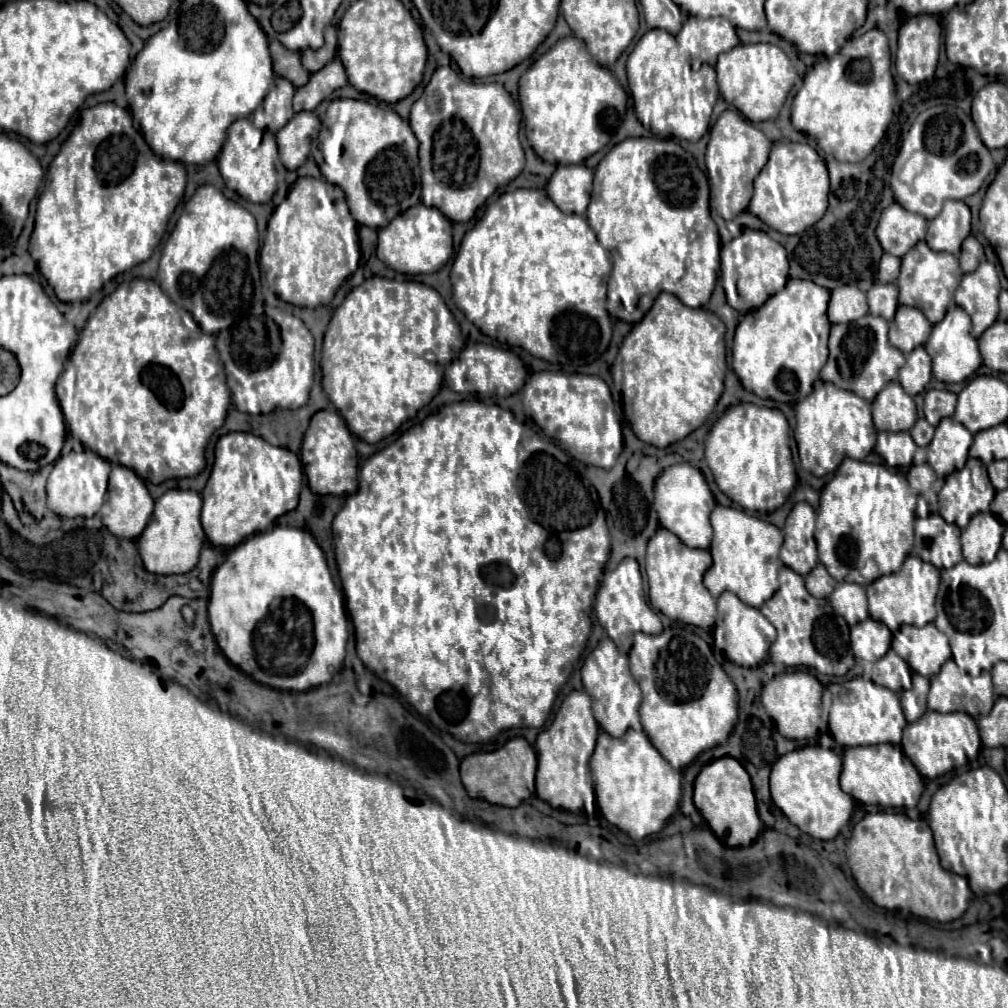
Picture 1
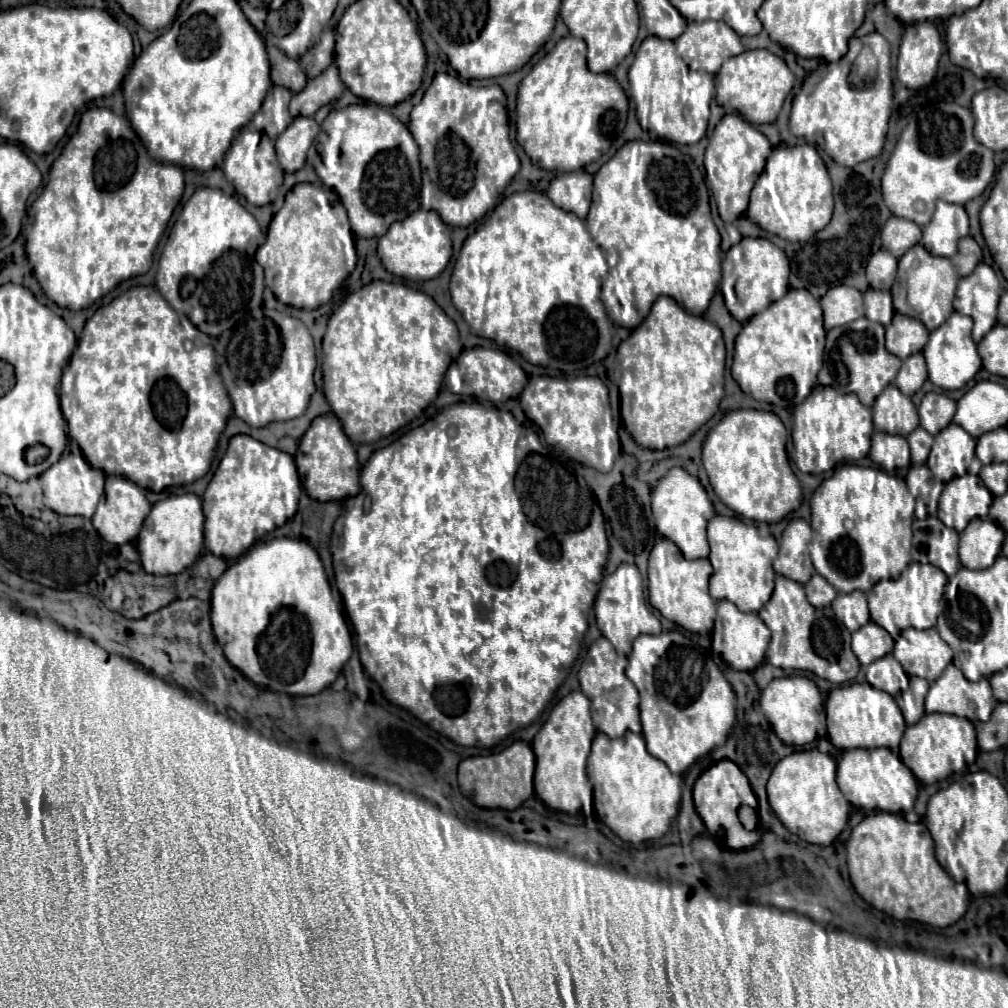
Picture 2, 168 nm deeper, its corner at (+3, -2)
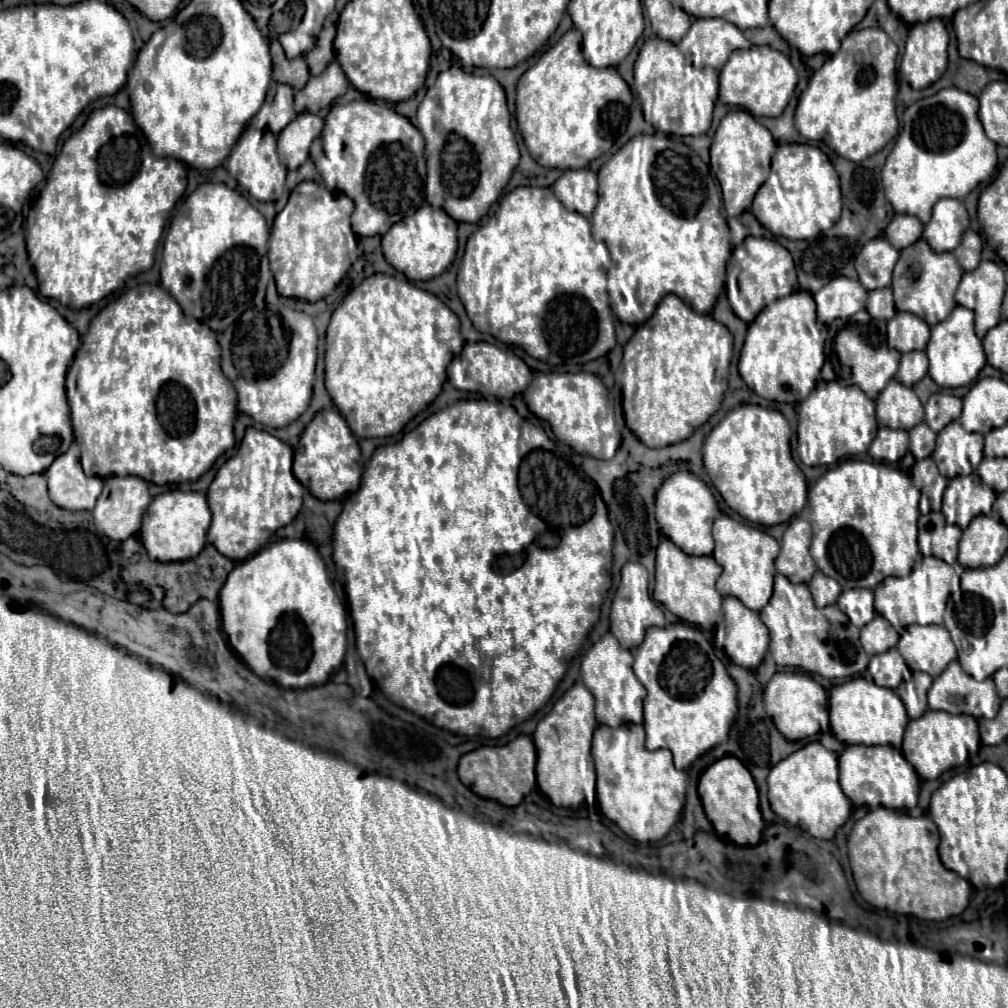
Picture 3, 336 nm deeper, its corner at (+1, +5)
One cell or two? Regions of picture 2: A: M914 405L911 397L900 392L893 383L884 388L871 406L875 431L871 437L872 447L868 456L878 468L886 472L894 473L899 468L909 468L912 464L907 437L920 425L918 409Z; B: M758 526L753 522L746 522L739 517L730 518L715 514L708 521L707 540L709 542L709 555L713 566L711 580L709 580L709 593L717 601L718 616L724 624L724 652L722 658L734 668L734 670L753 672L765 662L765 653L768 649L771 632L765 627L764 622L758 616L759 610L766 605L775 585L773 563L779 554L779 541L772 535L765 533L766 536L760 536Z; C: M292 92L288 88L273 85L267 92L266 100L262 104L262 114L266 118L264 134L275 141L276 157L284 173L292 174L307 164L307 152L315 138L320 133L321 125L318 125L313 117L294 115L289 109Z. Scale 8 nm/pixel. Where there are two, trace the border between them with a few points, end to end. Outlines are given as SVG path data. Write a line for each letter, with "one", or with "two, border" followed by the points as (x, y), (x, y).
A: two, border (875, 431), (883, 431), (906, 437)
B: two, border (717, 601), (719, 599), (727, 599), (742, 611), (756, 613)
C: two, border (294, 115), (292, 120), (276, 137), (275, 141)

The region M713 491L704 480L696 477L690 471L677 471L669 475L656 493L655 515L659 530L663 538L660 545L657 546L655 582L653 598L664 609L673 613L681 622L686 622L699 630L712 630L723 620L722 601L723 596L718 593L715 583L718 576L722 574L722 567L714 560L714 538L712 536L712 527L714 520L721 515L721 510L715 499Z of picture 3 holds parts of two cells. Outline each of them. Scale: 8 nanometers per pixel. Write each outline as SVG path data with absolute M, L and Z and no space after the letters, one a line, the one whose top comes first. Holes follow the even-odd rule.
M677 471L659 485L655 495L655 519L659 530L663 537L672 540L684 553L693 556L712 556L714 552L712 527L714 520L722 512L712 492L704 480L690 471Z
M665 537L657 546L653 598L664 609L673 613L681 622L699 630L712 630L723 620L723 596L718 593L715 583L722 574L722 567L714 556L693 556L684 553L678 545Z

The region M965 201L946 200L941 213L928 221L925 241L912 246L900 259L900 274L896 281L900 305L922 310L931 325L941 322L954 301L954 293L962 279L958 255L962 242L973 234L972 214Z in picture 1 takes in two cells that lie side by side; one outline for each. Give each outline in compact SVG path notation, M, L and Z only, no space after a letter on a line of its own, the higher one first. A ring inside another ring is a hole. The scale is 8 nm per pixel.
M946 200L941 213L928 221L925 241L931 250L958 256L962 242L973 234L972 214L965 201Z
M921 241L912 246L900 260L900 274L896 281L899 289L898 302L900 305L922 310L931 325L941 322L947 309L953 304L955 290L962 279L958 256L931 250L926 241Z

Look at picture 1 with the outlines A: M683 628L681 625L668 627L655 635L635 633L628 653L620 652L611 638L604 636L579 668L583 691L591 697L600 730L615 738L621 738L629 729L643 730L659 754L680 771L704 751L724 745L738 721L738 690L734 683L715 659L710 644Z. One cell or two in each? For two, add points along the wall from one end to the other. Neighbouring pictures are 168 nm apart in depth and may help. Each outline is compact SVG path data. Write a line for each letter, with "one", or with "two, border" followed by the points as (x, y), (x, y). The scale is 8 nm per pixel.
A: two, border (628, 653), (630, 674), (638, 683), (641, 691), (638, 714), (642, 729)

